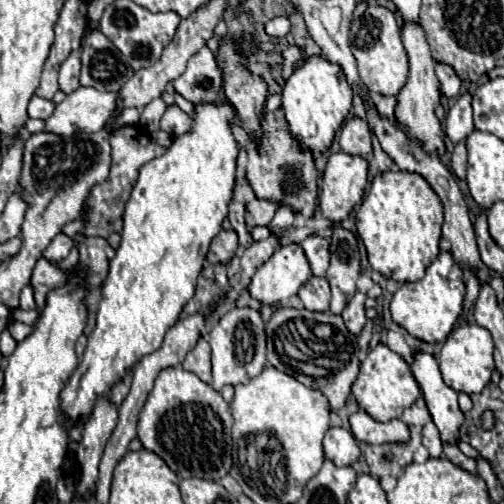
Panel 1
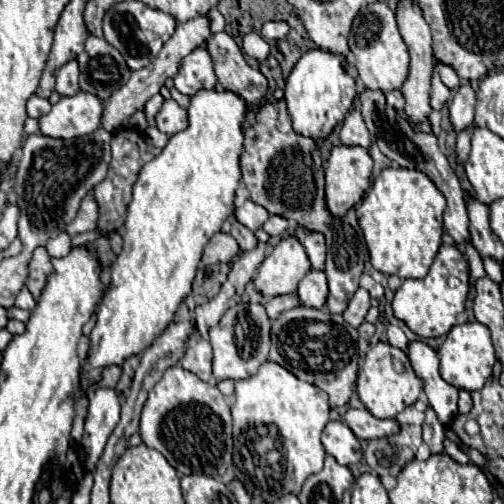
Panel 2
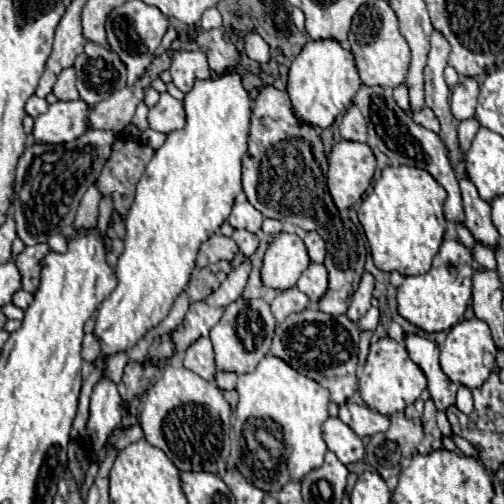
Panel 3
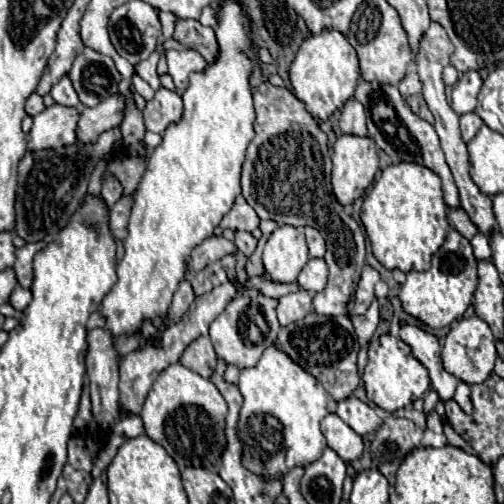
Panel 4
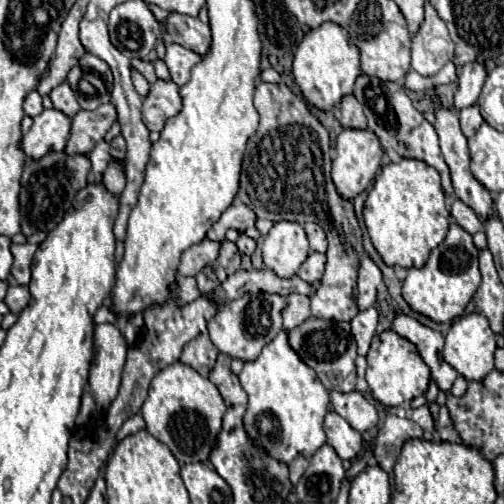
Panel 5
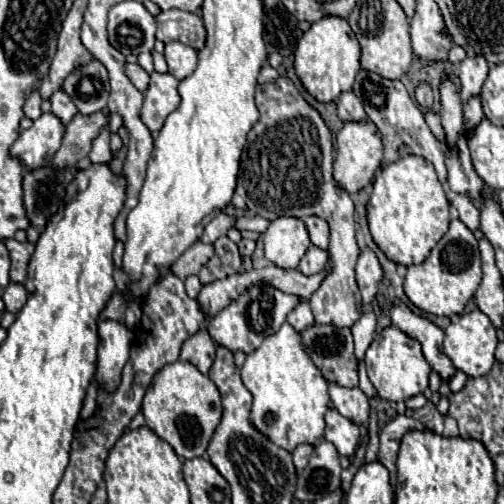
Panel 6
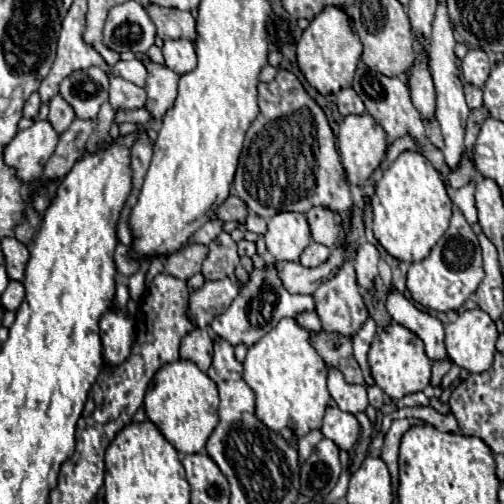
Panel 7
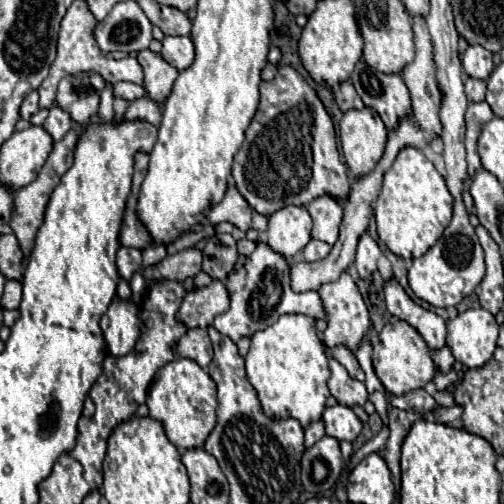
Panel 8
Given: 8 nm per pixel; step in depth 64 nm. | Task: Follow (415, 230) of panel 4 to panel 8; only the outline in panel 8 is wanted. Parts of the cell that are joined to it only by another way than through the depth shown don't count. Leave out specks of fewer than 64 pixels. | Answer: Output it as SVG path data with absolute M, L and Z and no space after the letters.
M414 146L398 152L392 168L384 174L382 192L374 204L374 218L380 238L402 258L420 258L432 244L438 242L444 228L452 220L454 198L446 188L442 174Z

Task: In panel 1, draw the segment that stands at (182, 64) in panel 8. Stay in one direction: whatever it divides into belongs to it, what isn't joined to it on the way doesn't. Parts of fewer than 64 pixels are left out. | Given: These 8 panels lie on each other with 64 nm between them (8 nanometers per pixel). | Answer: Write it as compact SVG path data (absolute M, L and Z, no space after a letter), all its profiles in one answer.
M208 46L188 60L186 72L174 80L174 88L192 104L220 98L220 68L216 68L214 52Z

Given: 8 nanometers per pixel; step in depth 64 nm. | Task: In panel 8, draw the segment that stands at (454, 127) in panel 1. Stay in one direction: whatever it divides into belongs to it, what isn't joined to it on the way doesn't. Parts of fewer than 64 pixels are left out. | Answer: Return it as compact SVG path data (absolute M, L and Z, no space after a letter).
M468 46L468 50L462 56L462 66L468 76L472 78L488 78L494 64L492 64L492 52L488 52L482 46Z

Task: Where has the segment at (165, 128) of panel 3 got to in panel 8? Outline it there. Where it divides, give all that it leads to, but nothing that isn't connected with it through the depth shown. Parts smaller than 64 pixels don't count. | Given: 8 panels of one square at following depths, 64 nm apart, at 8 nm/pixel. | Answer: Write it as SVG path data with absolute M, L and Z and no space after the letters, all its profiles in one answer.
M140 50L138 52L138 62L144 70L144 88L152 100L158 104L164 104L168 98L168 92L172 90L172 84L178 76L178 70L170 66L160 54L152 50Z

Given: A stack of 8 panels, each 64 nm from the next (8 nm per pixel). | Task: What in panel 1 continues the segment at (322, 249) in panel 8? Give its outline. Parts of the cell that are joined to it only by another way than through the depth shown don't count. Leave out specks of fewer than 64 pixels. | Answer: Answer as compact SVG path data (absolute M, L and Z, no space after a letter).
M310 276L298 292L304 308L312 312L326 312L330 306L330 286L322 276Z

